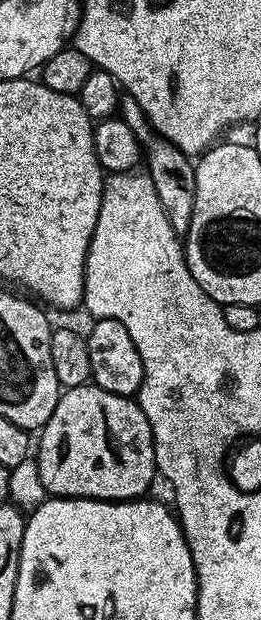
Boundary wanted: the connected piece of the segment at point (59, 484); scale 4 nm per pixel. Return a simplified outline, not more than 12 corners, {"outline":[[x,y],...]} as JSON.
{"outline":[[93,385],[59,394],[37,436],[60,499],[141,499],[148,417]]}

